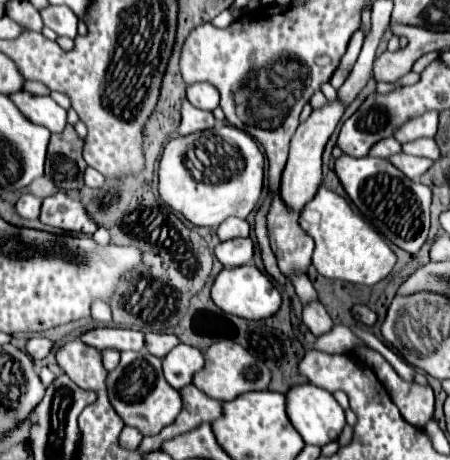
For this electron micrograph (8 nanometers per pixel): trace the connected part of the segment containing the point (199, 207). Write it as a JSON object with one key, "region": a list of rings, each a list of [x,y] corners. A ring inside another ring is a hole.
{"region":[[[218,124],[216,128],[206,130],[206,132],[170,138],[164,146],[160,166],[158,166],[158,194],[160,194],[160,198],[170,208],[180,212],[194,226],[216,228],[222,220],[226,220],[230,216],[246,218],[256,208],[256,204],[260,200],[262,184],[264,184],[264,154],[262,154],[262,150],[258,148],[258,144],[254,142],[252,136],[248,136],[246,132],[242,132],[240,128],[234,128],[230,124]],[[206,134],[216,136],[216,140],[220,144],[226,144],[226,152],[232,152],[228,182],[216,182],[216,184],[196,182],[184,164],[186,150],[192,148],[196,144],[196,140]]]}

